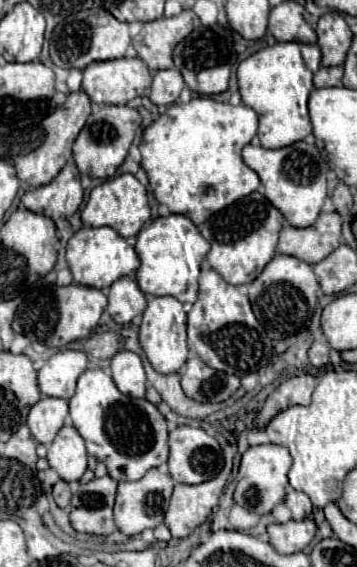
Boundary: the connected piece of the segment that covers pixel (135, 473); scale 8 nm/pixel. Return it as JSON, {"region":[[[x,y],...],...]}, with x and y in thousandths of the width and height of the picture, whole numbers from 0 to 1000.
{"region":[[[244,651],[221,672],[216,690],[193,704],[193,732],[204,753],[238,774],[244,799],[272,813],[294,817],[300,834],[322,848],[384,848],[417,827],[445,824],[468,813],[468,746],[412,704],[367,704],[345,697],[311,661],[289,651]]]}

